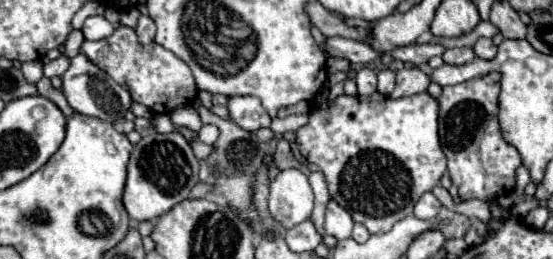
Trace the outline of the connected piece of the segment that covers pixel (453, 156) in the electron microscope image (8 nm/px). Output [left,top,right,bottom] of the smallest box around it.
[438,73,520,201]

